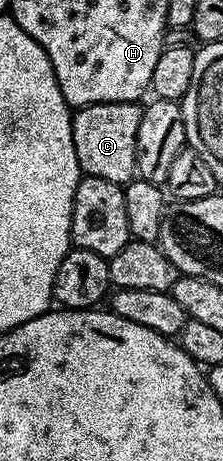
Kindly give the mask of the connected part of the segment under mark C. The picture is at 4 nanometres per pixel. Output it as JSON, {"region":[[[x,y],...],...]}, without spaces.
{"region":[[[95,102],[92,106],[79,107],[72,116],[72,139],[81,171],[90,178],[101,178],[121,184],[133,181],[137,177],[138,124],[142,124],[140,102]]]}

